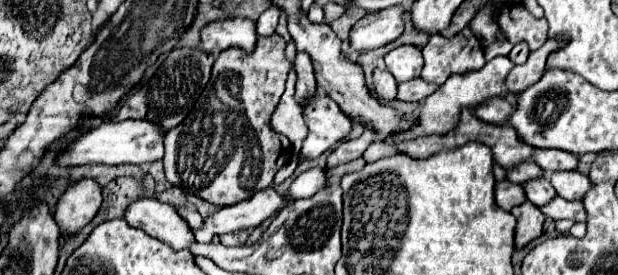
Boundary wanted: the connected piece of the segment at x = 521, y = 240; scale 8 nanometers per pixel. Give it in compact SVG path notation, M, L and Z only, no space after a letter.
M529 200L519 204L517 208L511 210L511 214L517 218L517 228L515 228L515 248L523 248L529 242L537 240L543 232L543 222L545 216L541 214L541 210L531 204Z

